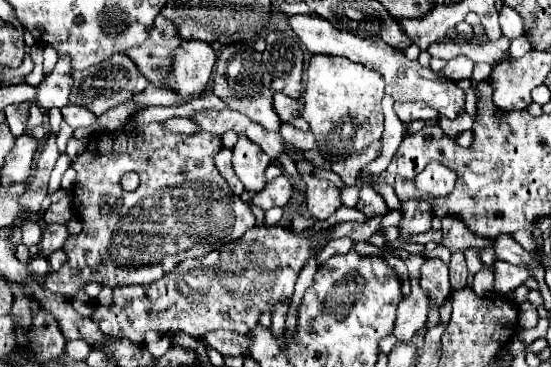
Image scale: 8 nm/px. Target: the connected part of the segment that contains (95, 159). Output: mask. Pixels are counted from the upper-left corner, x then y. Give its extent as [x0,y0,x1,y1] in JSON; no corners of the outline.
[44,120,256,298]

